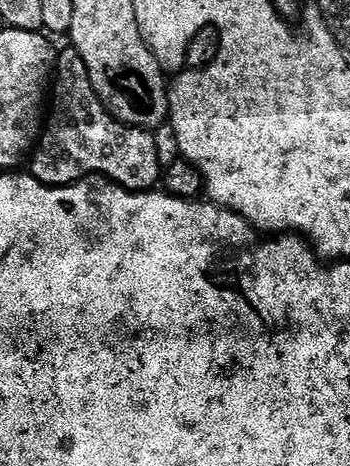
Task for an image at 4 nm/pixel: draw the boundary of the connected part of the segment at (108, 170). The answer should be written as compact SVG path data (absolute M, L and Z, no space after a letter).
M67 49L59 51L54 63L54 77L50 82L50 109L47 111L42 133L30 154L32 177L37 178L44 186L68 186L85 176L99 176L109 178L111 182L133 192L151 191L155 187L152 185L155 182L157 185L162 178L162 167L158 164L158 151L152 131L142 130L139 126L127 126L108 113L90 80L86 60L82 60L76 49Z

